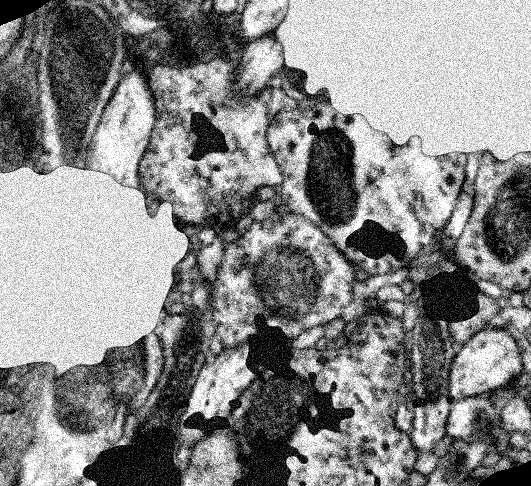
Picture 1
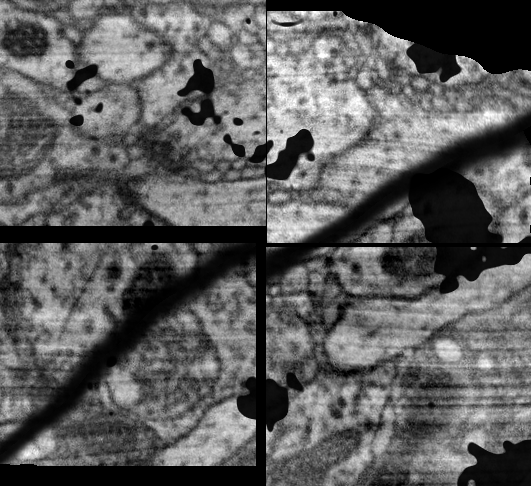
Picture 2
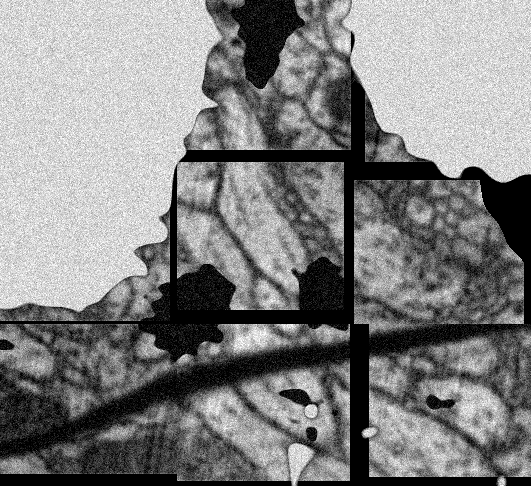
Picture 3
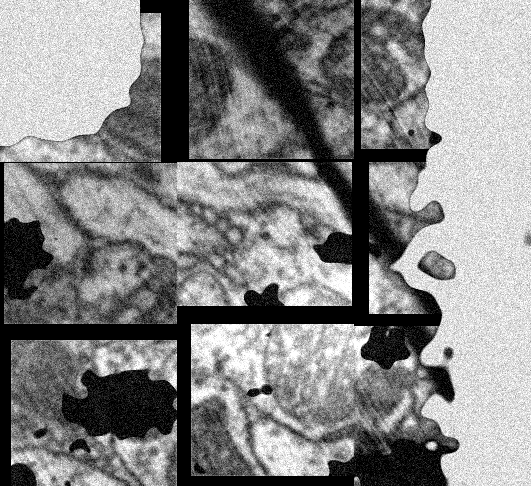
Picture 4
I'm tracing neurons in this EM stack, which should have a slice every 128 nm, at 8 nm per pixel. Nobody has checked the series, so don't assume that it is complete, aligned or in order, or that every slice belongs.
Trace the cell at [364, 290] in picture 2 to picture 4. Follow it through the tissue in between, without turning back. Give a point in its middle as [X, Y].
[112, 209]

